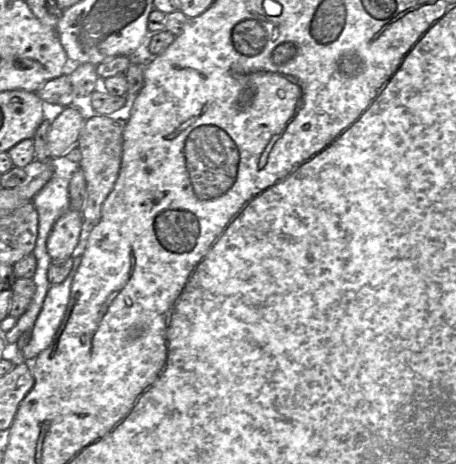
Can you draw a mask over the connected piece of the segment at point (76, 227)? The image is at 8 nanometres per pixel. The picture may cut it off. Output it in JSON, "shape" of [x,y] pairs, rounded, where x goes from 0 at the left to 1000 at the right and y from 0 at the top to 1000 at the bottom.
{"shape":[[[149,450],[121,478],[103,517],[103,543],[114,560],[158,554],[182,489],[180,459]]]}

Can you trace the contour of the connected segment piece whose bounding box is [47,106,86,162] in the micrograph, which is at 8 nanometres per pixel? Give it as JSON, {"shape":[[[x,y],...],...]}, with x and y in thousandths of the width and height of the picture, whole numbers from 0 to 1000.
{"shape":[[[149,228],[112,263],[103,302],[105,349],[136,336],[171,304],[186,261],[167,231]]]}

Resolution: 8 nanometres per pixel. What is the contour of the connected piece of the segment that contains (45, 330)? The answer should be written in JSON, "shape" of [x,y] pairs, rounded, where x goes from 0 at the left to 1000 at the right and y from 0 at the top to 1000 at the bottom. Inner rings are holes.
{"shape":[[[180,552],[162,554],[160,573],[147,599],[132,612],[110,616],[90,672],[70,709],[70,731],[48,754],[55,780],[72,780],[116,733],[143,679],[158,608],[178,560]]]}

